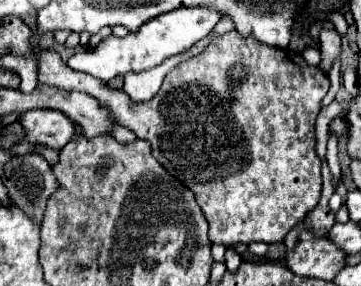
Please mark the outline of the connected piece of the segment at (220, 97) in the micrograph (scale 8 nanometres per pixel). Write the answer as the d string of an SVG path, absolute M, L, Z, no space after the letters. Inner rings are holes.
M236 32L214 36L200 54L174 66L160 92L148 102L134 102L126 92L114 90L94 76L74 72L56 50L38 48L36 76L38 86L86 92L104 104L114 124L122 124L138 138L148 140L156 160L196 194L196 202L210 224L208 238L212 244L226 248L252 242L274 244L284 240L320 200L322 162L316 154L316 116L330 80L318 66L308 66L298 52L270 46L254 48L254 52L258 52L258 68L250 68L250 40L242 40Z

